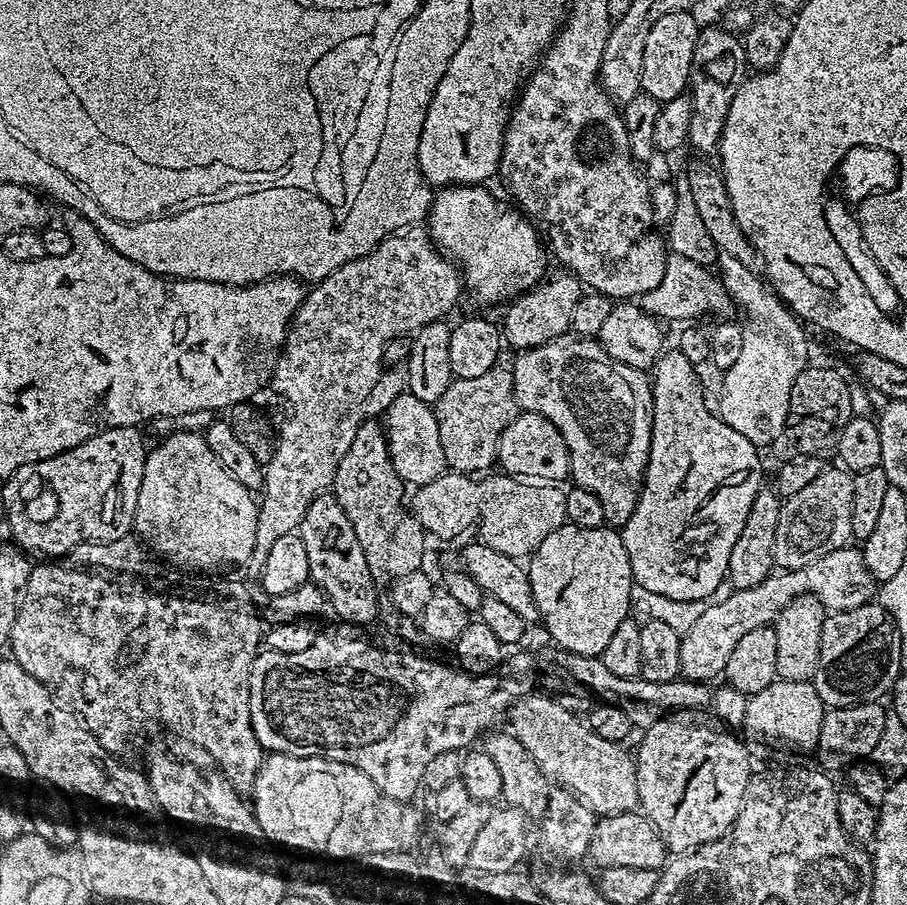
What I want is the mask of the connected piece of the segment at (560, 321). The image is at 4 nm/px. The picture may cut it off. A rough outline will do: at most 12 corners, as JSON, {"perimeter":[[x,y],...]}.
{"perimeter":[[567,270],[503,309],[502,339],[523,350],[571,329],[582,285]]}

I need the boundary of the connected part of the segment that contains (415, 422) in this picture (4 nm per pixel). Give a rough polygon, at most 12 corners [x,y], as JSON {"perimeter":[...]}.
{"perimeter":[[409,391],[383,415],[405,485],[446,472],[433,405]]}

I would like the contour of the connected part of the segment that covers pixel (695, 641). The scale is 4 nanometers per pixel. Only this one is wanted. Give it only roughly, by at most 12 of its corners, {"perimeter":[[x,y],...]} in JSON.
{"perimeter":[[863,551],[810,566],[729,591],[681,635],[680,676],[712,682],[749,630],[791,600],[829,613],[873,603]]}

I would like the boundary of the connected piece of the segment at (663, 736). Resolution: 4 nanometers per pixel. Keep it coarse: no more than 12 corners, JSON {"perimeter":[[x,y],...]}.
{"perimeter":[[704,710],[634,752],[639,807],[669,853],[727,836],[749,749]]}

